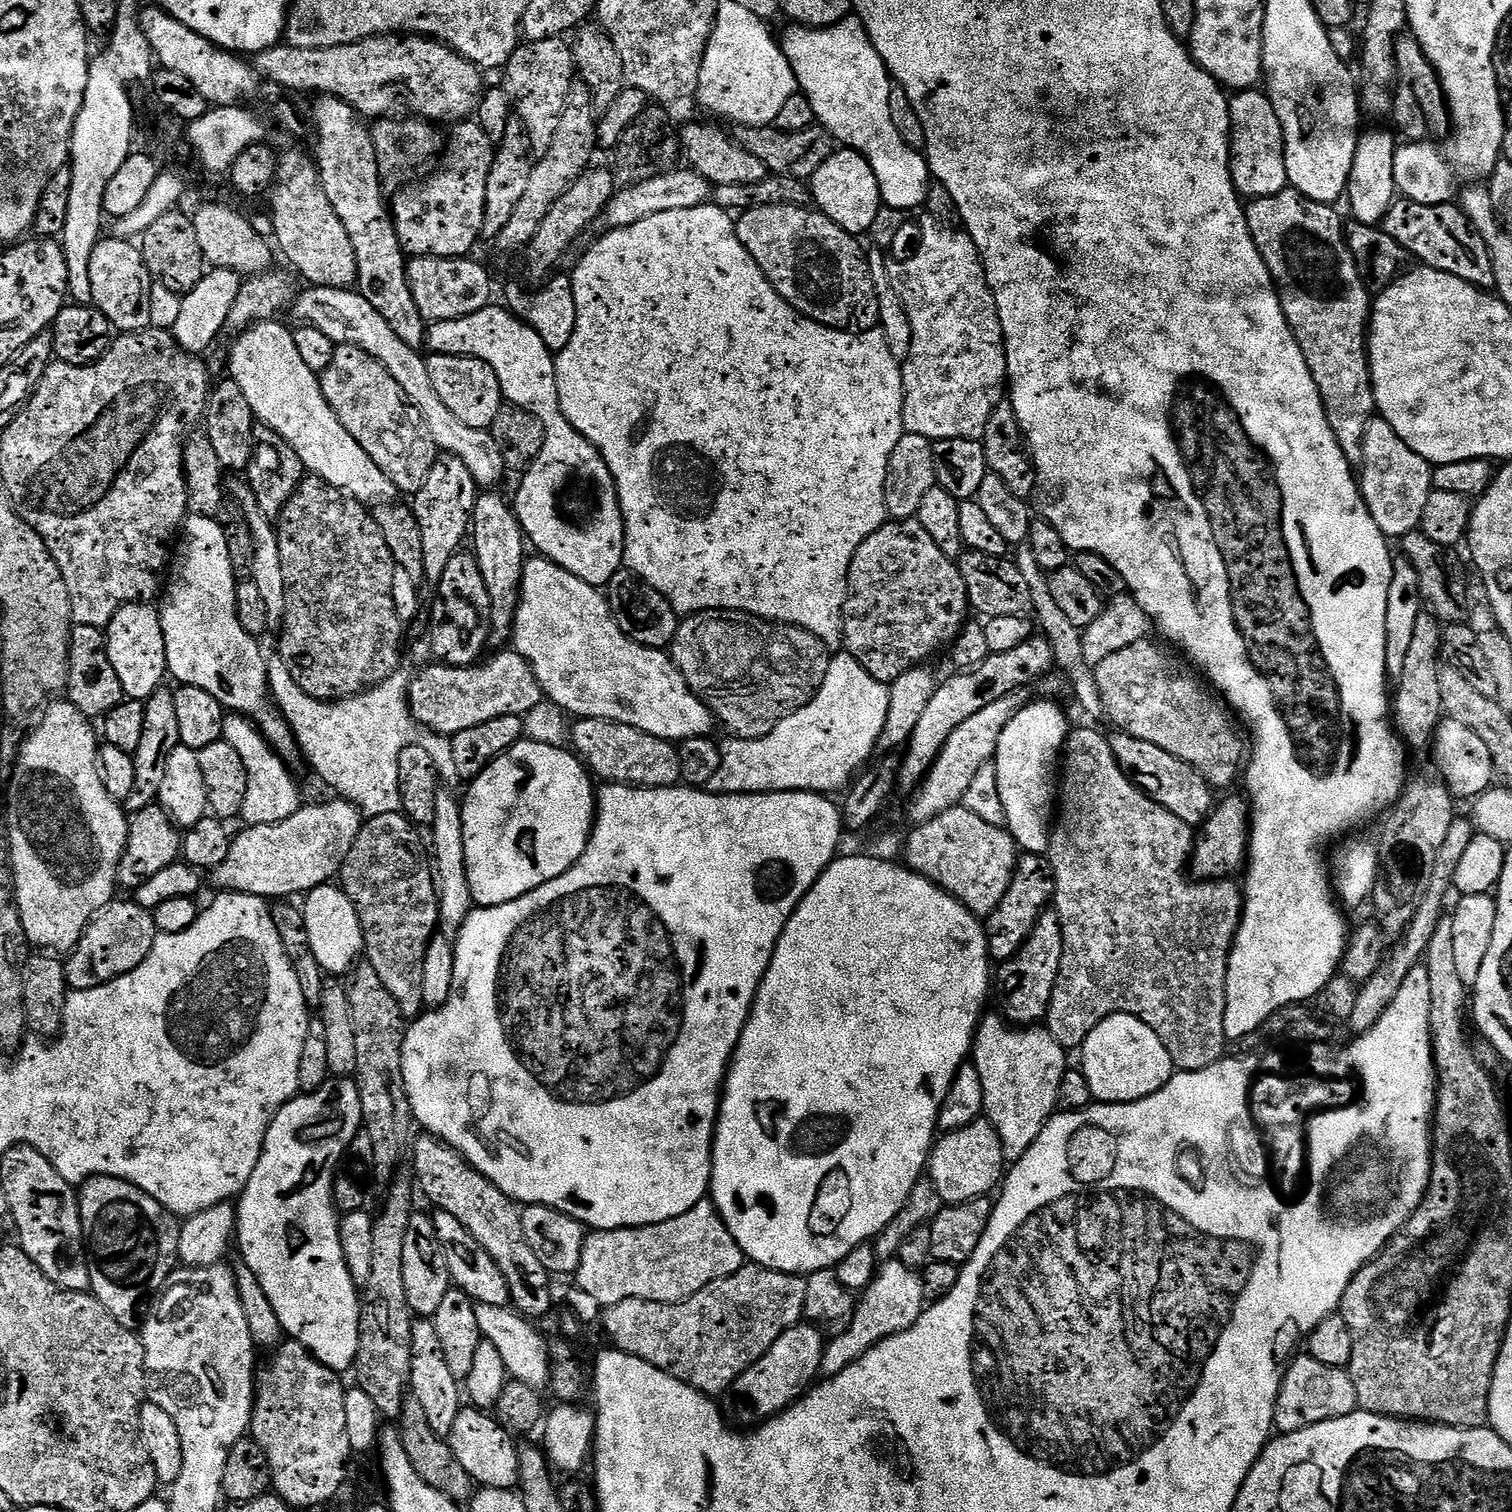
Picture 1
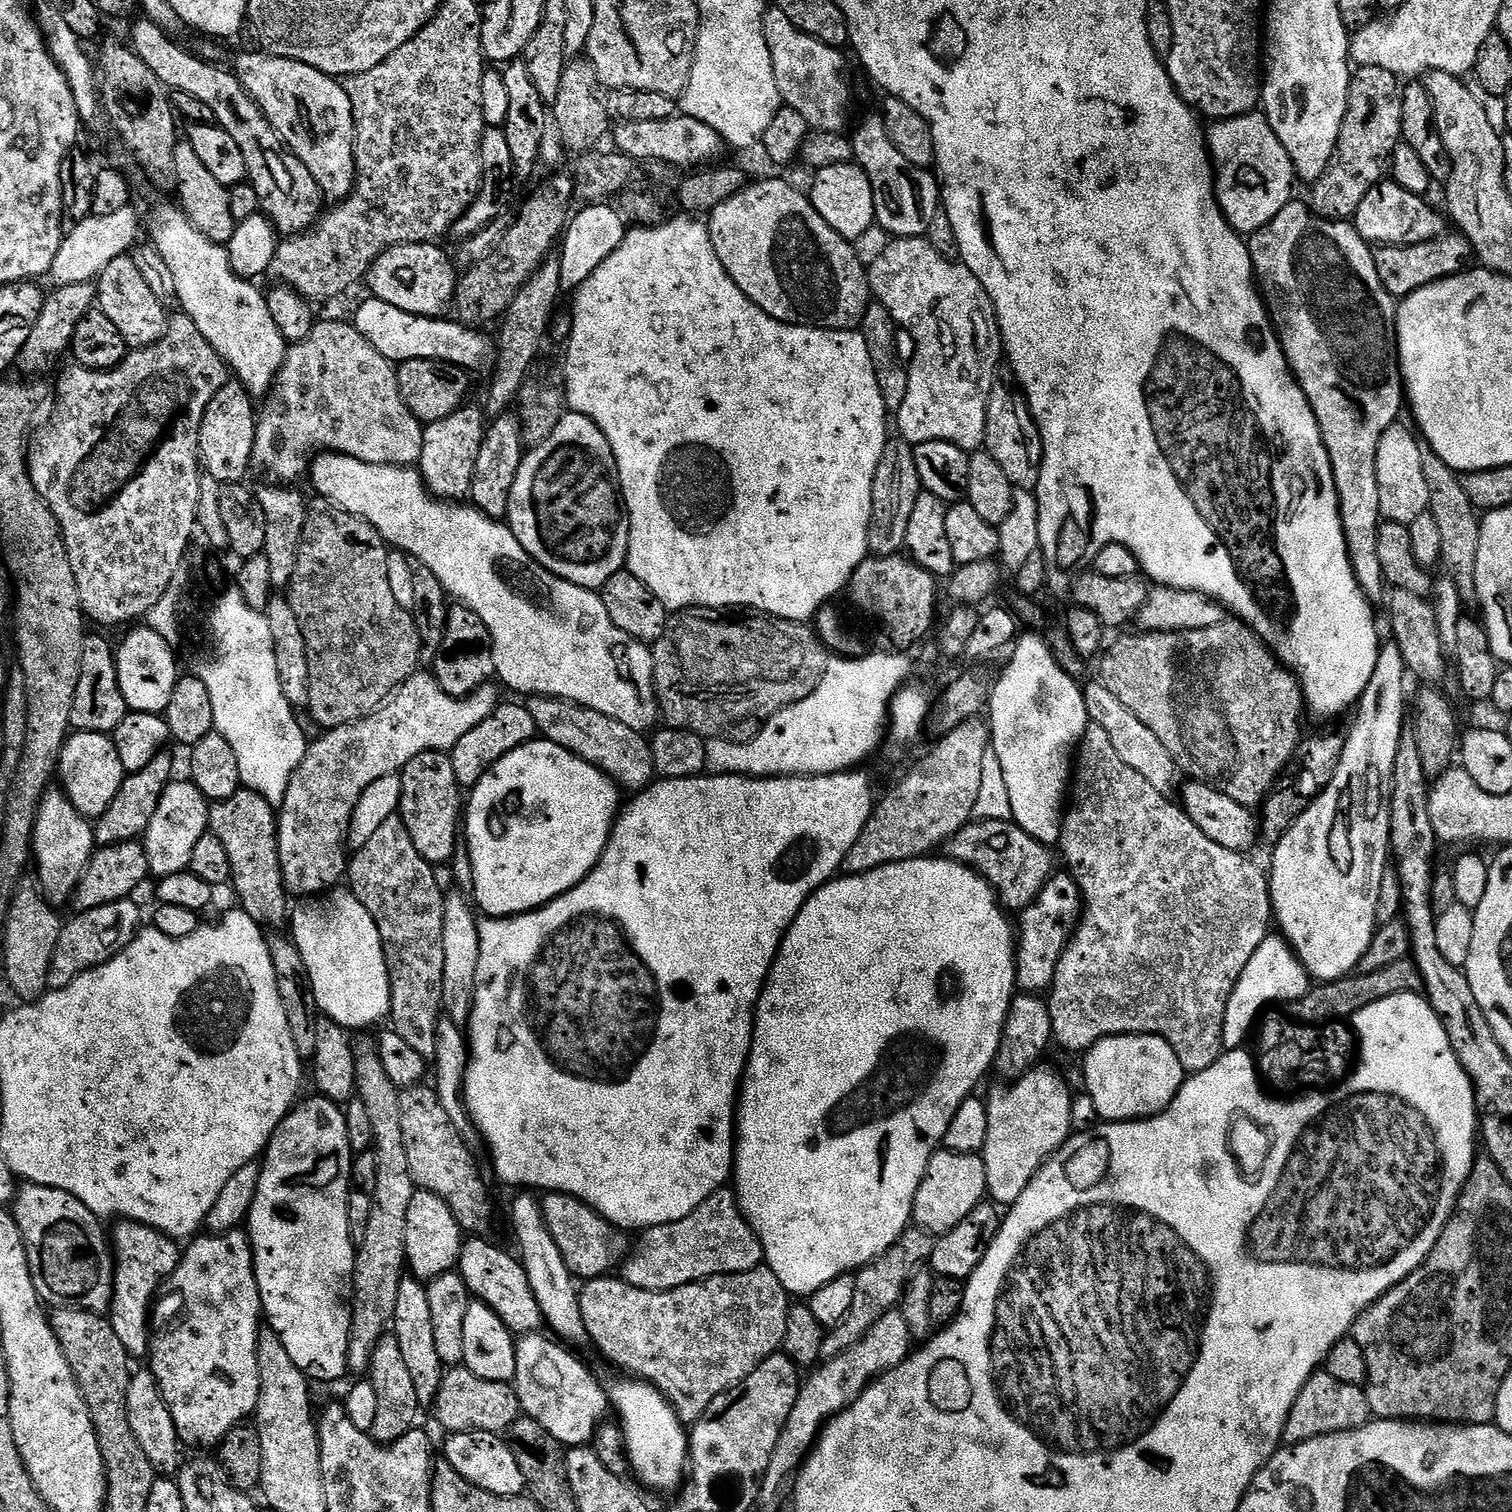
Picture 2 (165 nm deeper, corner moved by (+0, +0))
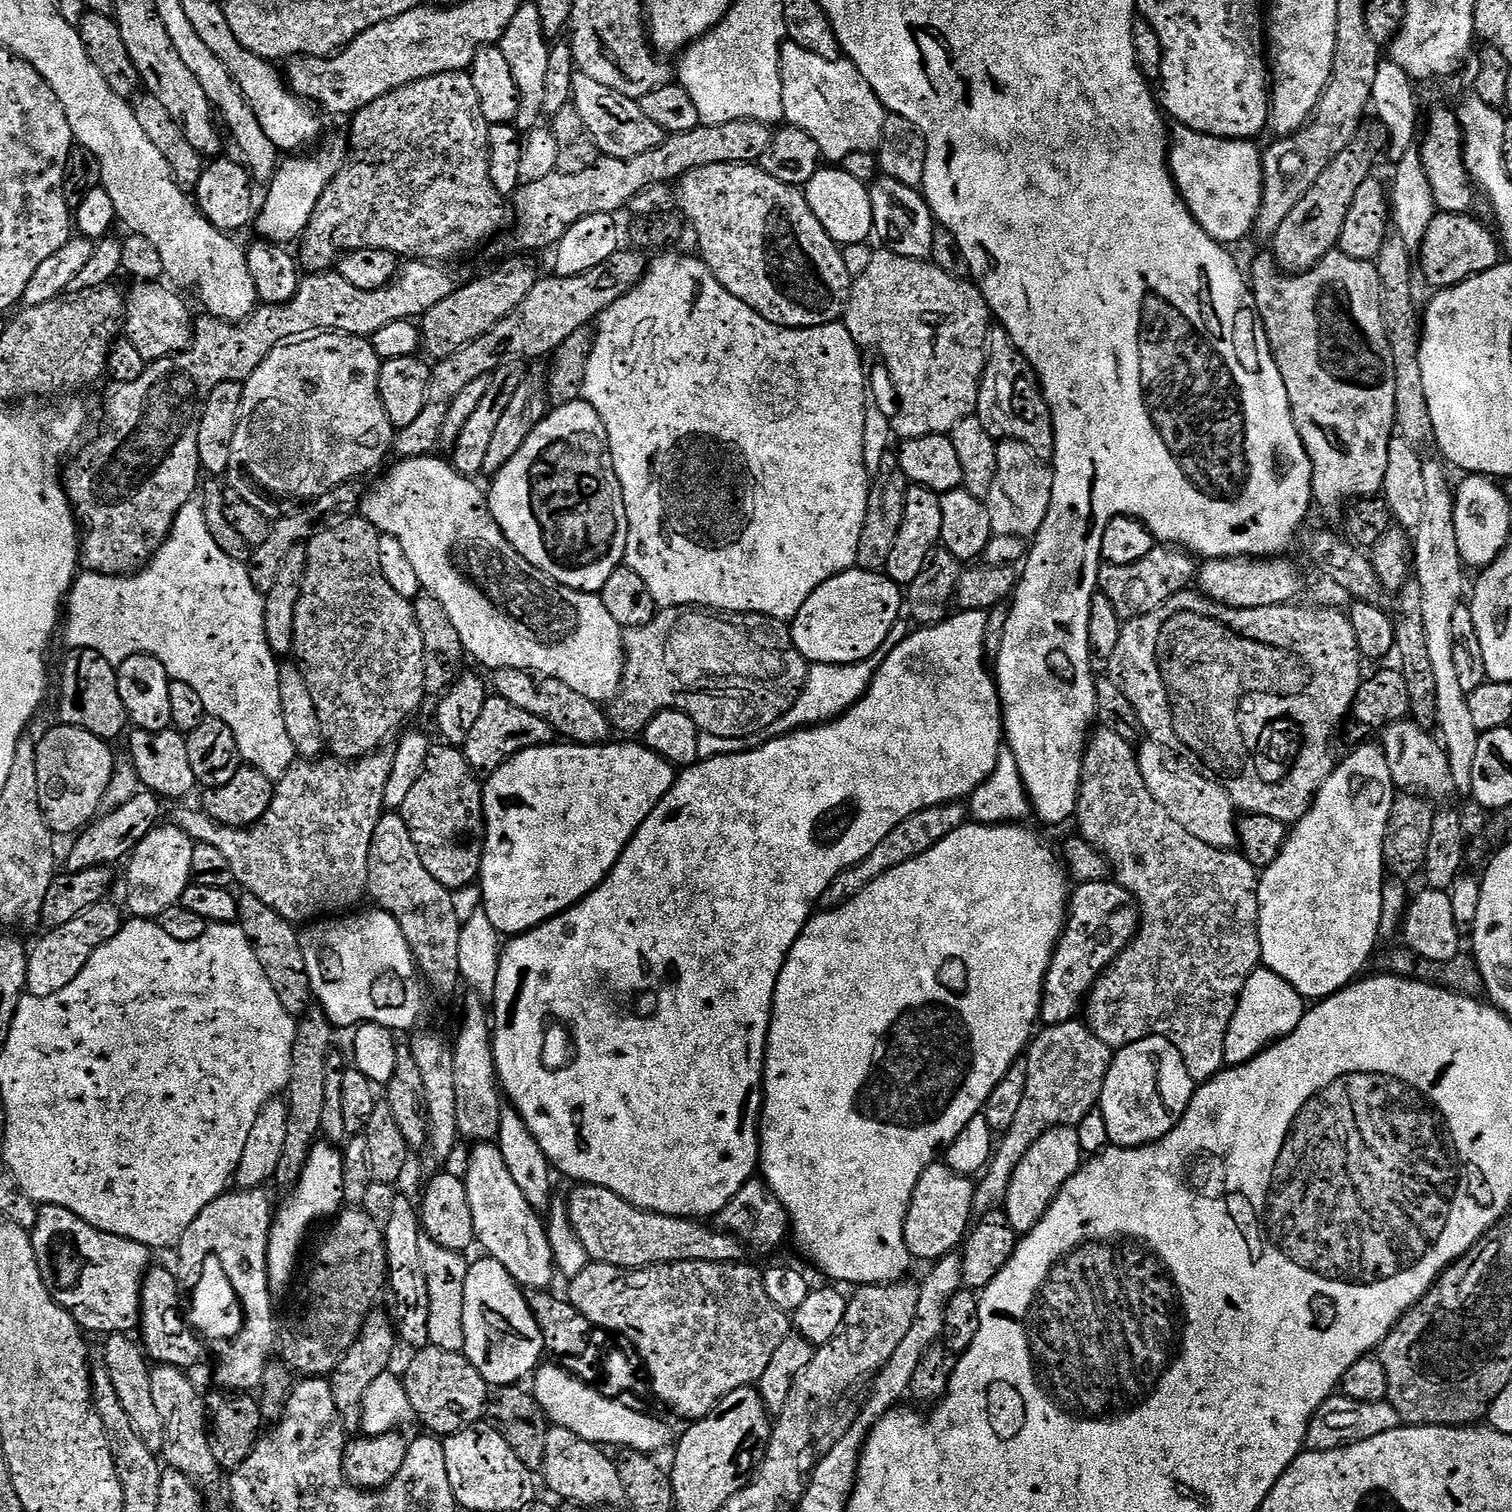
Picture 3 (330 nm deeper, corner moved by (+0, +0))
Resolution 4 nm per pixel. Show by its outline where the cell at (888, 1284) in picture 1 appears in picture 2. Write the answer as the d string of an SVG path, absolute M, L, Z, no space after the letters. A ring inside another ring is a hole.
M893 1310L878 1318L878 1322L870 1326L865 1336L849 1343L835 1356L825 1359L819 1367L807 1373L806 1379L800 1386L798 1402L794 1402L794 1410L790 1410L790 1418L786 1418L786 1426L782 1426L782 1434L778 1434L778 1446L774 1446L770 1466L764 1471L760 1481L758 1504L761 1509L776 1508L783 1500L785 1503L786 1493L794 1480L794 1473L819 1440L824 1425L839 1412L845 1412L877 1376L899 1366L913 1348L914 1341L910 1328L906 1326L906 1318L902 1318L899 1310Z

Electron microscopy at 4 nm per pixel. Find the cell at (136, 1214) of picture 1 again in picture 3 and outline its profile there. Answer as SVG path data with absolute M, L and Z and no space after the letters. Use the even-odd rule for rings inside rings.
M152 1266L144 1275L144 1285L140 1295L138 1336L153 1365L165 1364L175 1368L193 1370L192 1368L198 1367L203 1362L204 1352L206 1356L205 1341L197 1335L193 1325L182 1315L182 1295L179 1282L176 1280L176 1273L171 1267L168 1269Z

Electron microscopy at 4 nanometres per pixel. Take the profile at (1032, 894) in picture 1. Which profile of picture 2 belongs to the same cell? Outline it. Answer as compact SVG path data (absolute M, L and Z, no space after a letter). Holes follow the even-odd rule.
M1067 870L1053 871L1052 877L1042 886L1038 898L1030 902L1018 914L1018 923L1014 928L1016 942L1016 986L1024 994L1044 994L1049 991L1054 982L1054 974L1058 970L1058 962L1066 950L1069 940L1076 933L1076 926L1080 923L1080 913L1084 910L1084 900L1080 897L1080 887L1071 872Z

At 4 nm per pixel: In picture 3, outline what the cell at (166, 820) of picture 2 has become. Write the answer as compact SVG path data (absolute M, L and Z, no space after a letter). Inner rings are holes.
M175 824L157 825L132 852L126 874L127 911L137 919L155 919L170 906L179 903L191 884L195 841Z

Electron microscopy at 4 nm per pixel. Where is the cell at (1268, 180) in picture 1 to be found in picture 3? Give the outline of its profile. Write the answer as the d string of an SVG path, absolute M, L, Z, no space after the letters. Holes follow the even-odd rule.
M1183 126L1171 129L1168 171L1190 214L1220 244L1233 246L1252 228L1264 202L1264 158L1252 140L1223 140Z

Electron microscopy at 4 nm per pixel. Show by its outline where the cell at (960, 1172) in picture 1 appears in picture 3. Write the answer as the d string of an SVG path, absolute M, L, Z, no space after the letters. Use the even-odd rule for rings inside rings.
M937 1162L924 1171L922 1178L918 1178L918 1186L914 1186L908 1213L904 1219L904 1241L913 1261L928 1260L927 1262L935 1262L941 1260L944 1256L955 1253L963 1245L964 1237L968 1234L970 1225L974 1220L972 1203L975 1193L973 1181L967 1176L950 1170L948 1164Z

